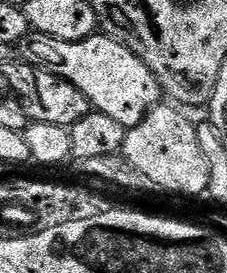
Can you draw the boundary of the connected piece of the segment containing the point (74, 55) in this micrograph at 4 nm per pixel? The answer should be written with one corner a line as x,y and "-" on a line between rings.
29,31
20,40
18,57
25,65
45,69
74,83
74,87
86,95
95,112
110,115
110,119
122,123
125,130
129,130
142,123
150,110
161,104
162,90
143,57
134,55
132,48
120,41
97,35
78,43
66,43
66,39
50,39
50,35

